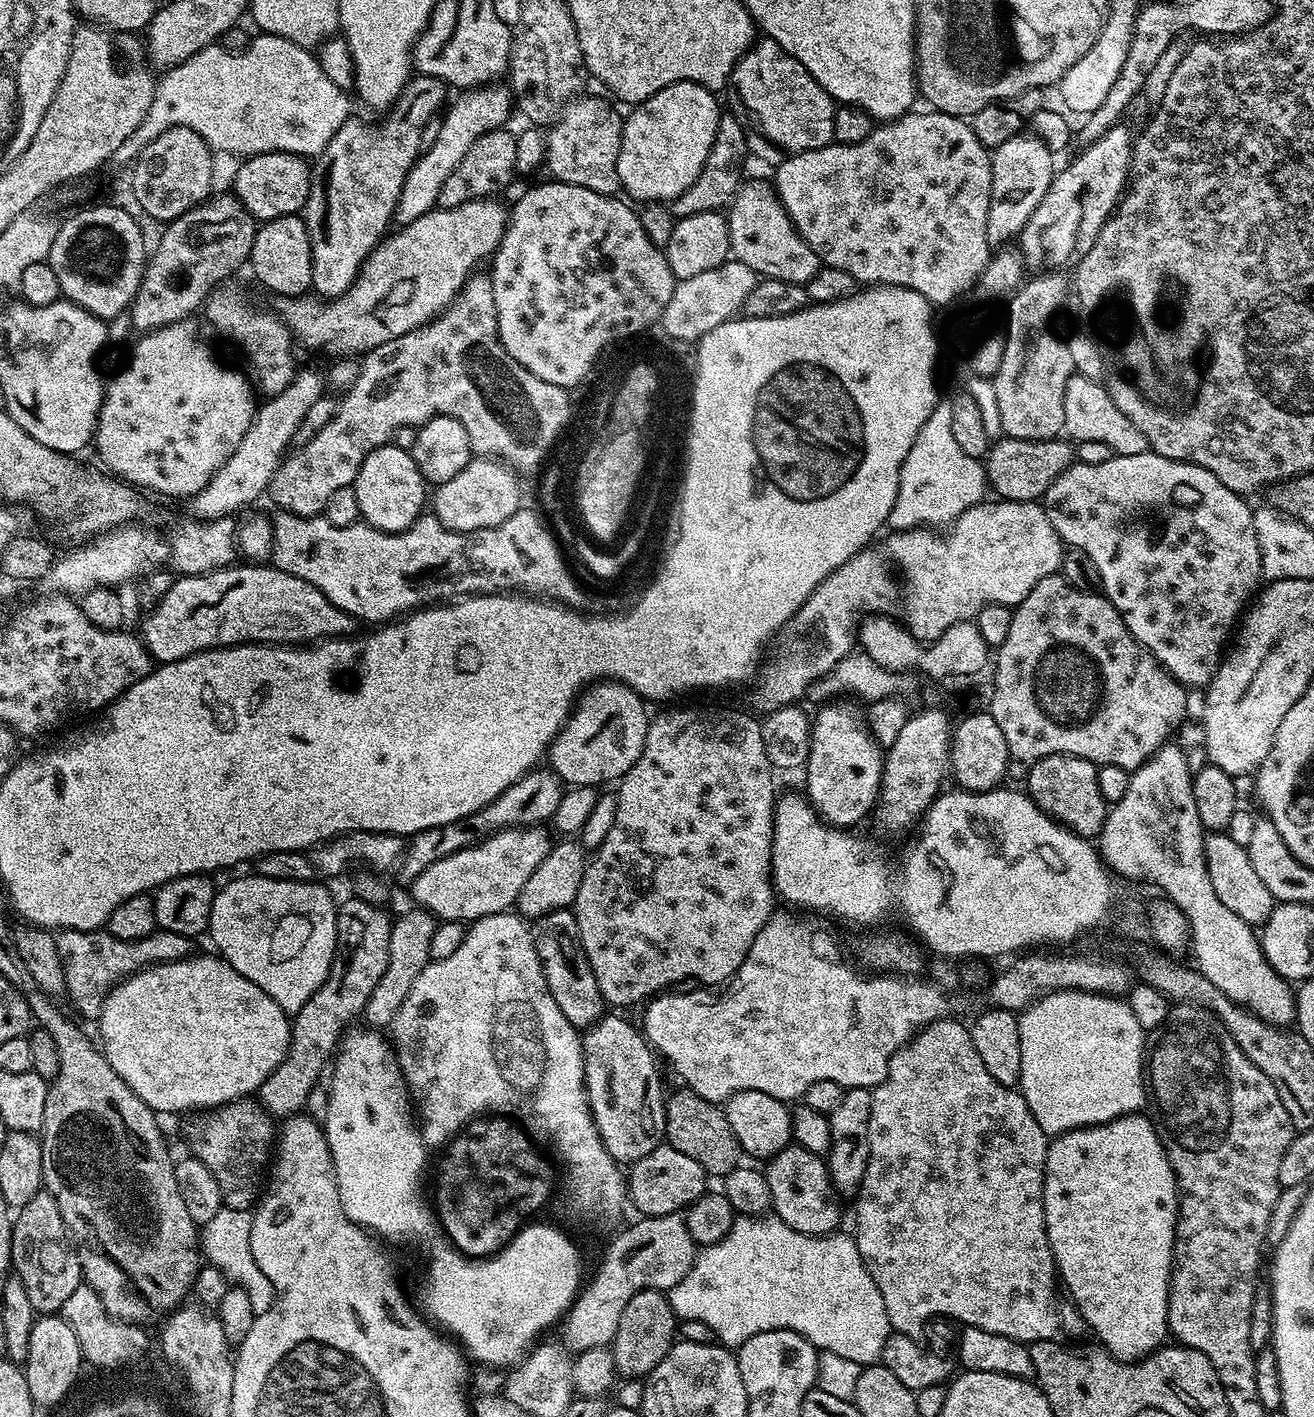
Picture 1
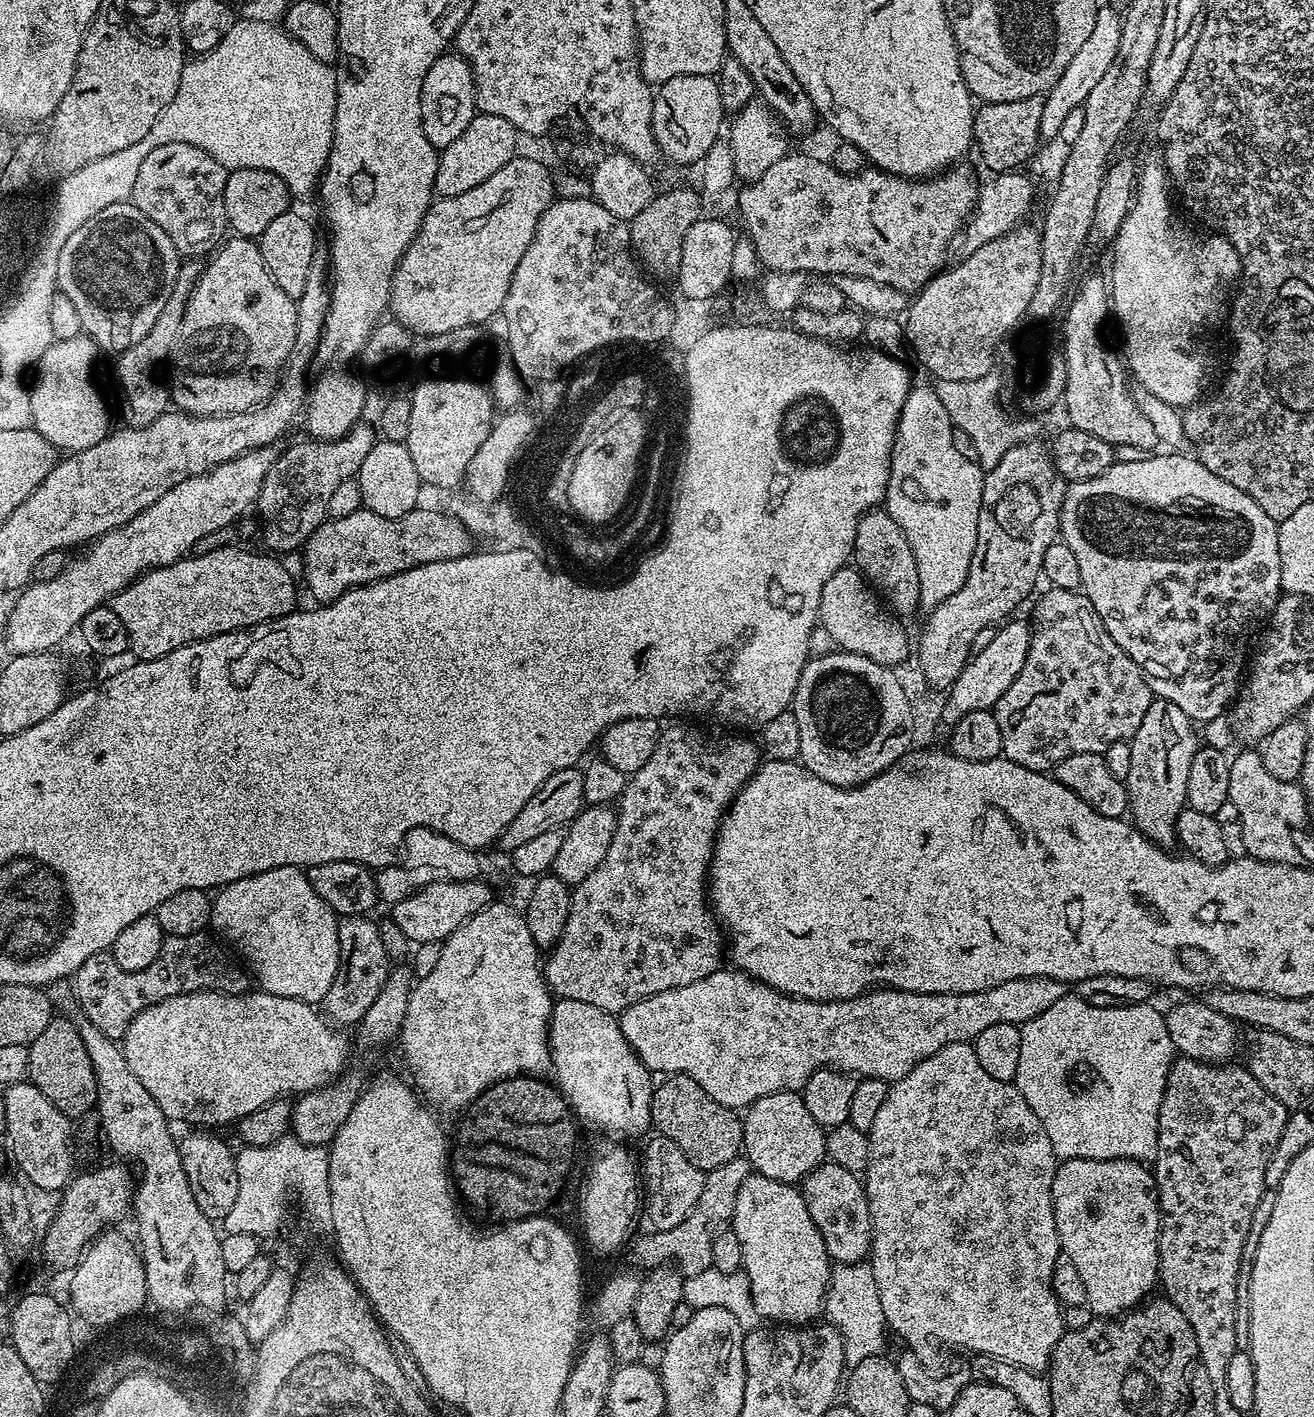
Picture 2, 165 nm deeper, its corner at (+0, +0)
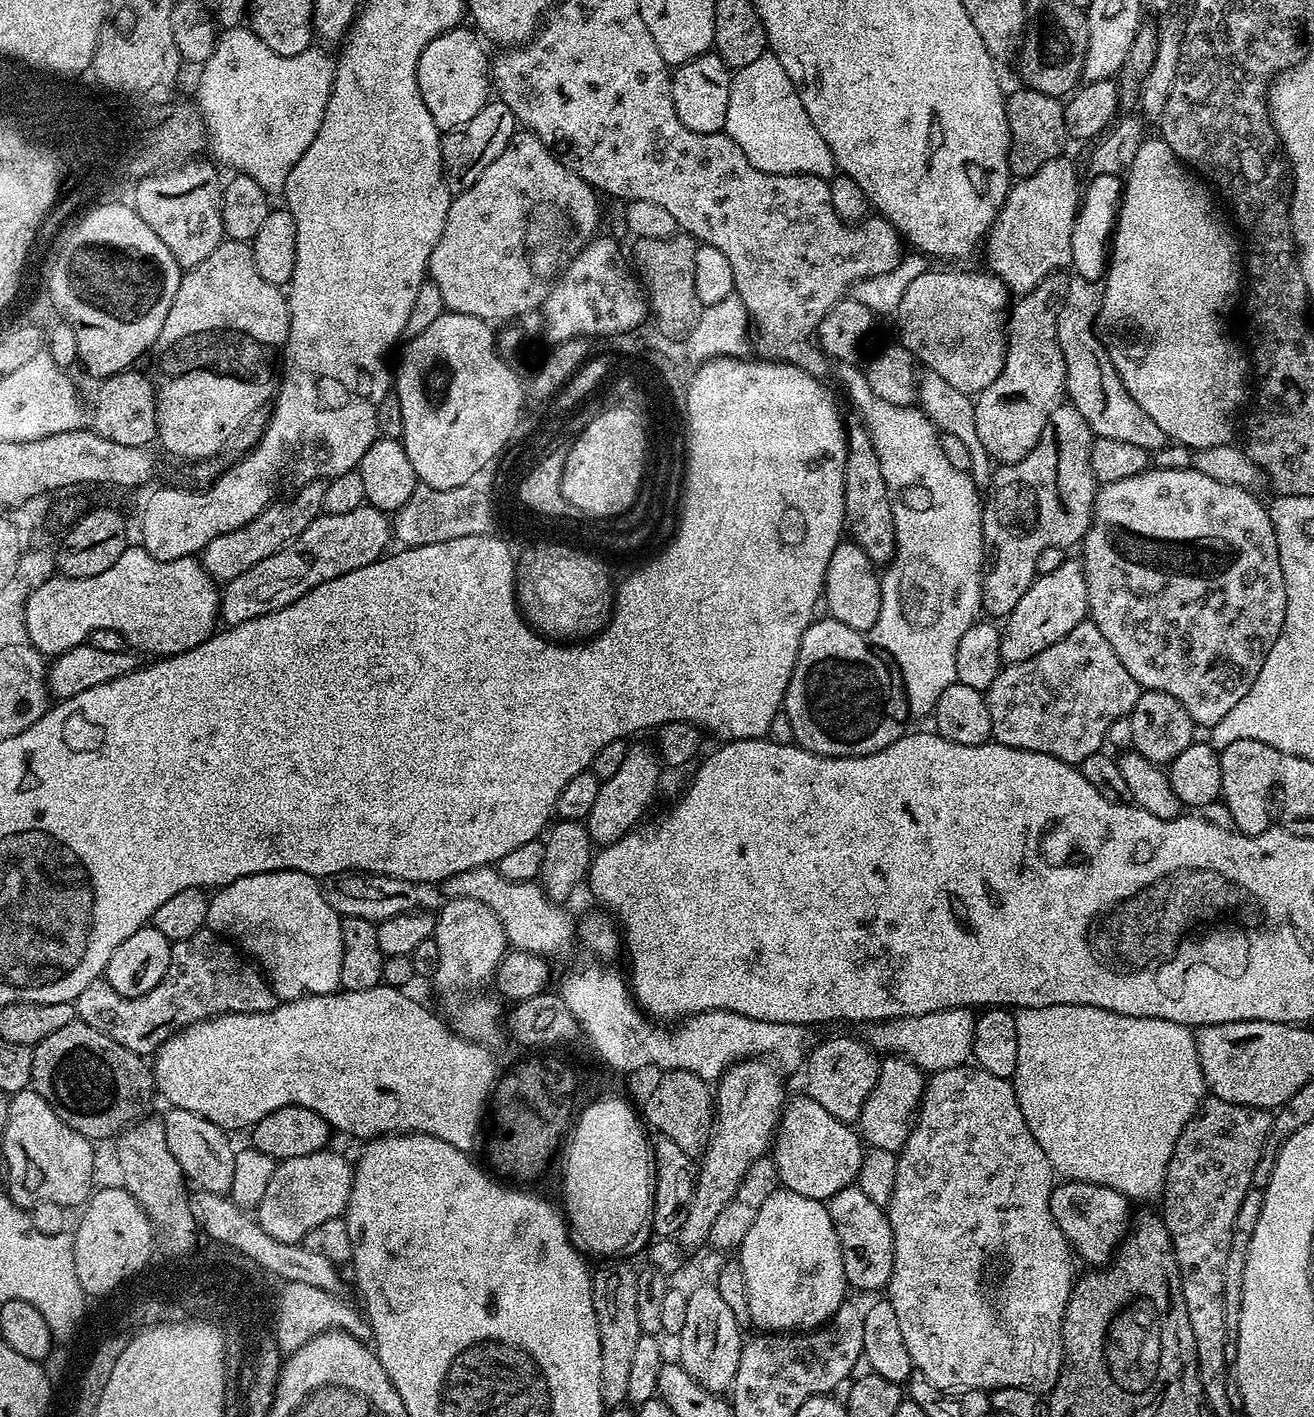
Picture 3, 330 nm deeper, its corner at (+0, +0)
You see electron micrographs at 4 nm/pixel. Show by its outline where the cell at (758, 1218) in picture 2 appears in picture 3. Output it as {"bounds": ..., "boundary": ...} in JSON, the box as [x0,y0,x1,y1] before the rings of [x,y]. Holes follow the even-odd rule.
{"bounds":[738,1186,849,1334],"boundary":[[[780,1186],[762,1202],[758,1218],[754,1218],[746,1238],[740,1243],[738,1261],[745,1274],[749,1296],[749,1318],[753,1325],[768,1334],[796,1334],[801,1330],[815,1330],[827,1325],[849,1295],[846,1270],[842,1270],[842,1246],[830,1222],[827,1207],[814,1198],[802,1198],[789,1188]]]}

